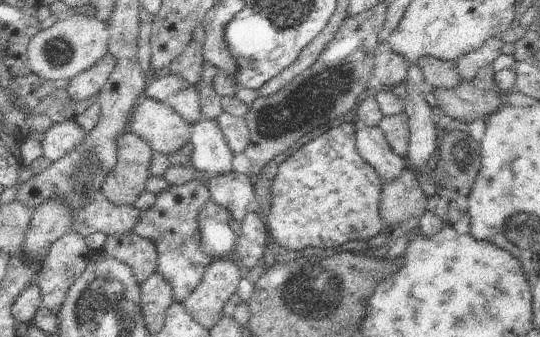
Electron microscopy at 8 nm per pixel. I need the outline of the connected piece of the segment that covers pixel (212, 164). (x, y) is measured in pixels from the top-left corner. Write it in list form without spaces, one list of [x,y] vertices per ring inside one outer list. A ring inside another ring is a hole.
[[[201,117],[193,125],[193,133],[190,142],[194,145],[190,161],[200,172],[207,177],[222,176],[231,171],[231,163],[234,160],[232,149],[229,147],[218,120]]]

